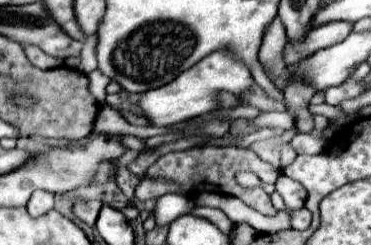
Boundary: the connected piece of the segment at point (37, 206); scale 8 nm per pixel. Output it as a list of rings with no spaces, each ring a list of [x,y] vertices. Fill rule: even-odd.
[[[33,192],[31,200],[27,202],[27,212],[37,218],[47,214],[49,210],[53,210],[53,194],[49,192]]]

